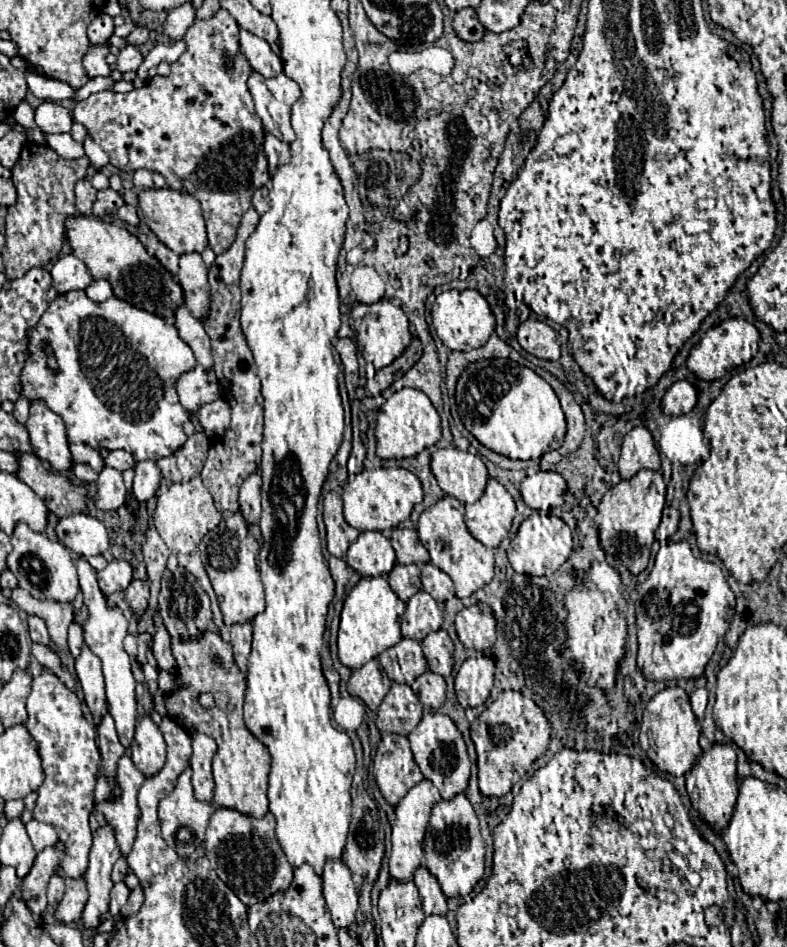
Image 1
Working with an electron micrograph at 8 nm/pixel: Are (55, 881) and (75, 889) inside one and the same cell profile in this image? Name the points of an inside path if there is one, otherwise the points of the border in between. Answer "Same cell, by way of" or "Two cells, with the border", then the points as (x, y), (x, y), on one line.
Two cells, with the border (55, 907), (57, 907), (57, 905), (60, 903), (60, 900), (62, 900), (62, 898), (64, 897), (65, 879)

